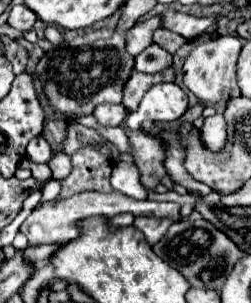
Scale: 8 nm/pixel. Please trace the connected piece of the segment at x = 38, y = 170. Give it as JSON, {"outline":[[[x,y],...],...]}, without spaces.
{"outline":[[[25,155],[25,159],[28,160],[28,164],[30,164],[32,176],[40,178],[40,182],[50,180],[50,168],[48,168],[48,164],[36,164],[36,162],[34,162],[34,160],[30,160],[27,155]]]}

